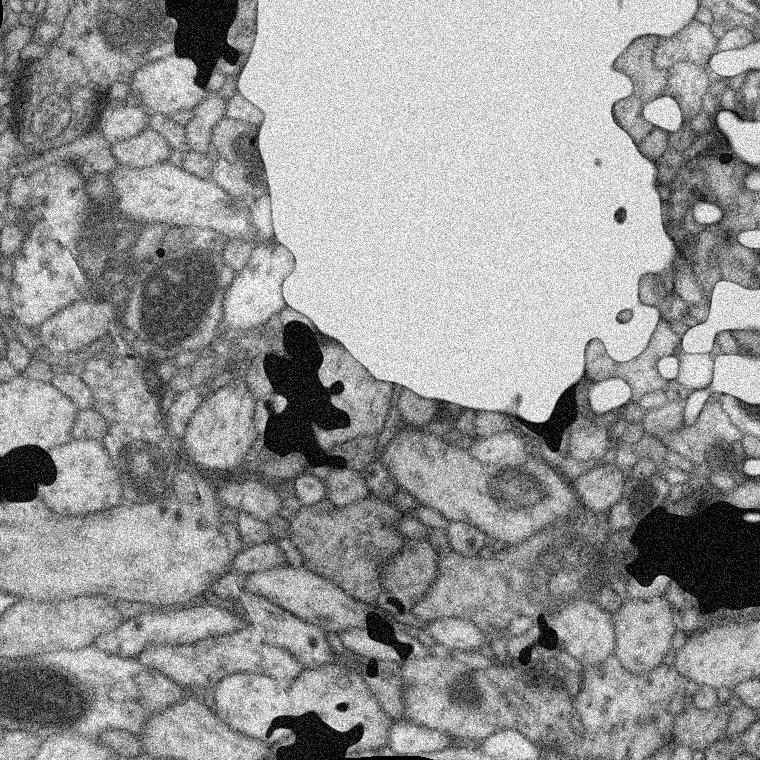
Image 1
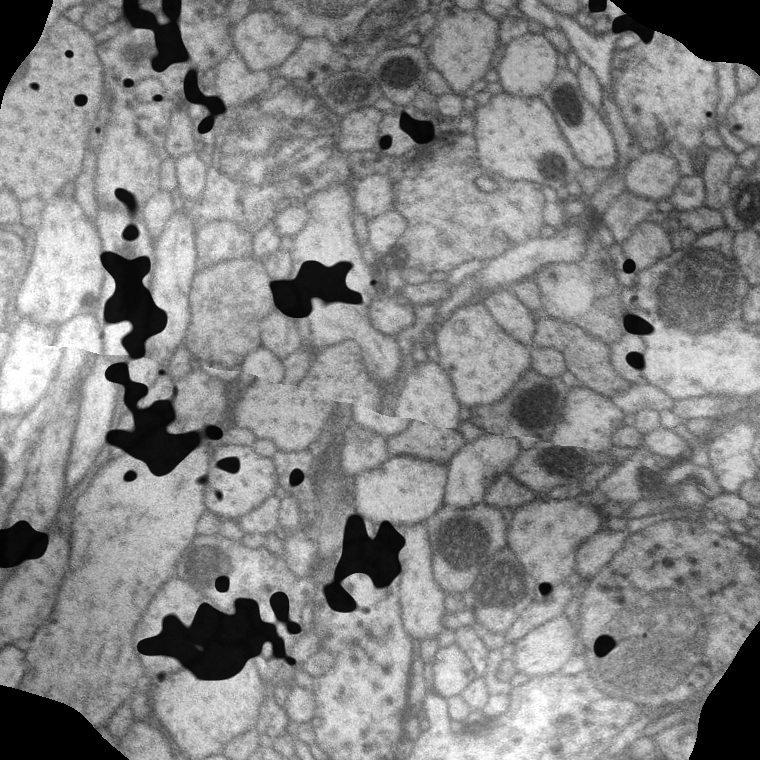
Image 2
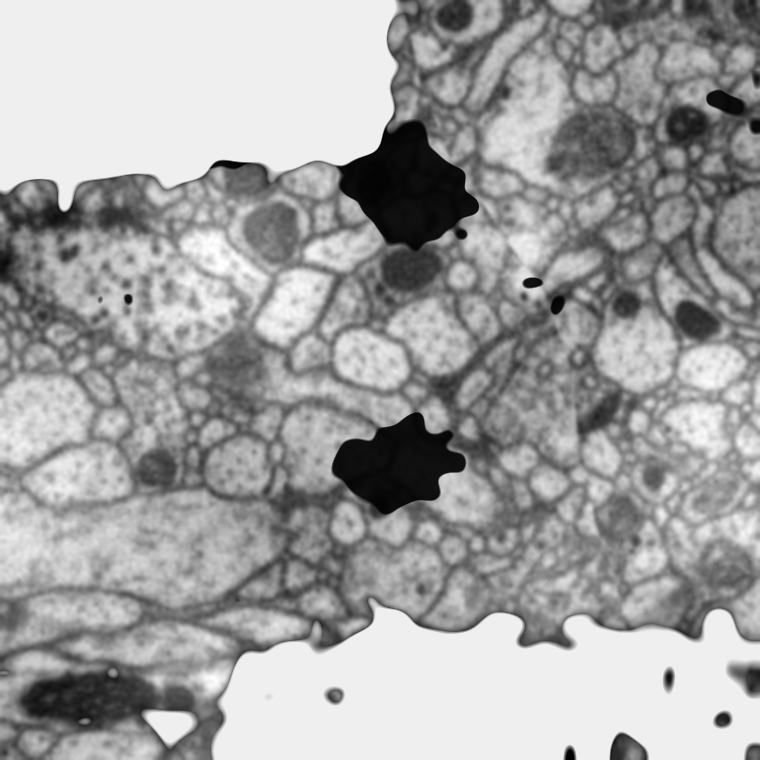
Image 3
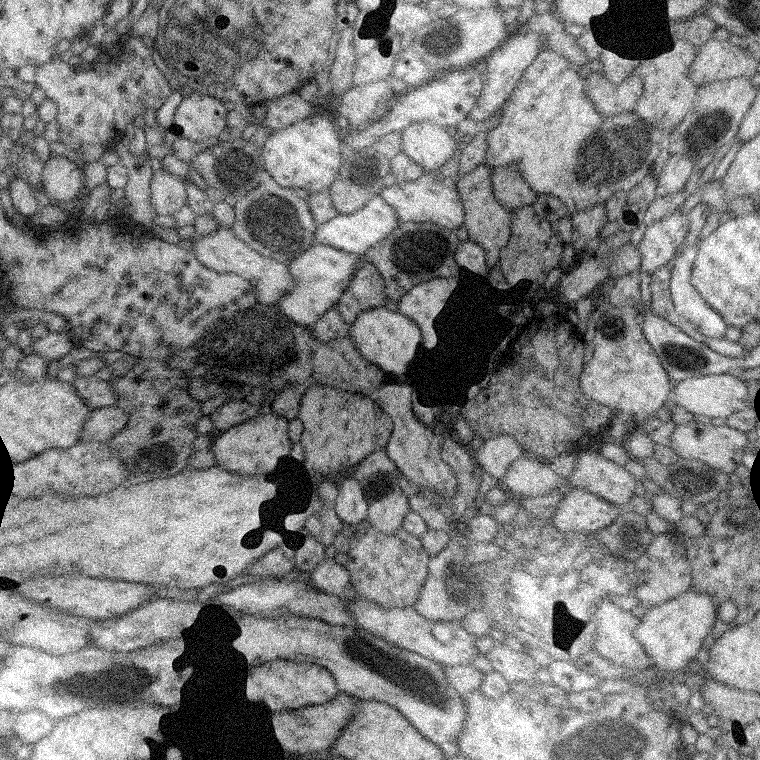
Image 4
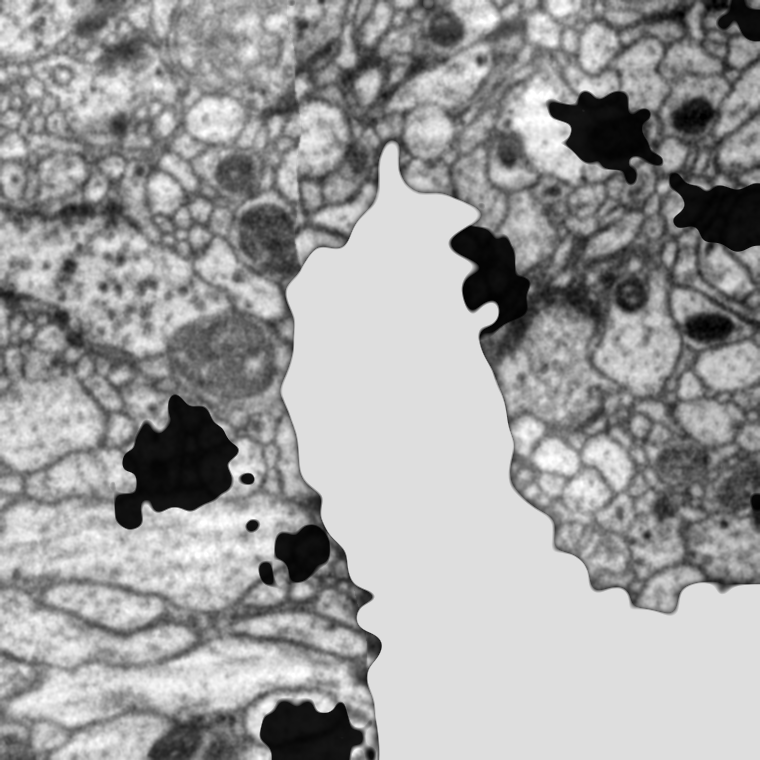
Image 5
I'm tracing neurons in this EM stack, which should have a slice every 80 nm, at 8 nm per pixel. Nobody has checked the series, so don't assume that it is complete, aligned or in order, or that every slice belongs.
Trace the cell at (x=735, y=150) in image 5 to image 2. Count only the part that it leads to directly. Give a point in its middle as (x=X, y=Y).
(x=755, y=117)

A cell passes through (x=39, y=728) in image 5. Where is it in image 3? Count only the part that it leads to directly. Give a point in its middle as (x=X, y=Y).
(x=34, y=743)

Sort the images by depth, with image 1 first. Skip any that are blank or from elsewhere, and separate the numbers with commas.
1, 2, 3, 4, 5

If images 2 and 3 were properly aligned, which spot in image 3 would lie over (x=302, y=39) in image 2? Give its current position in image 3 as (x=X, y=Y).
(x=660, y=576)

